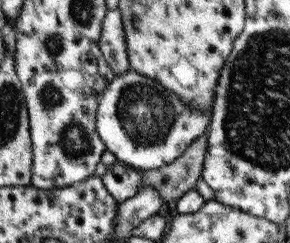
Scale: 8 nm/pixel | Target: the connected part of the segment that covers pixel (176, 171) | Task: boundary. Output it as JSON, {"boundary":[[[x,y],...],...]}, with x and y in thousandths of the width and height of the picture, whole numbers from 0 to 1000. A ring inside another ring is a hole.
{"boundary":[[[707,539],[672,568],[593,671],[566,675],[531,700],[476,708],[486,765],[534,774],[562,835],[600,840],[645,782],[672,765],[690,728],[710,617],[710,564]]]}

